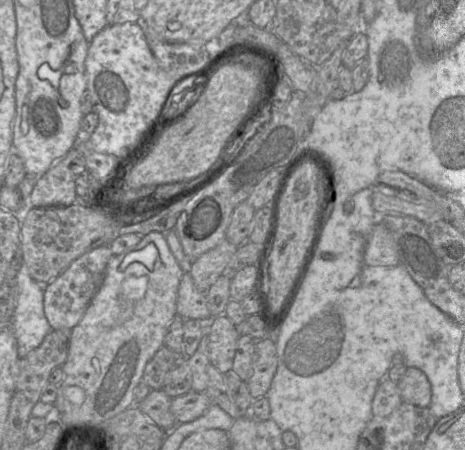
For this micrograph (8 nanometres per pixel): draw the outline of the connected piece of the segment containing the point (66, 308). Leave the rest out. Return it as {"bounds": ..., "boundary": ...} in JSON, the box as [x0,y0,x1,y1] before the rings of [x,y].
{"bounds":[42,245,112,331],"boundary":[[[109,245],[95,247],[72,261],[54,280],[42,285],[44,313],[51,329],[70,331],[78,324],[102,282],[106,265],[112,255]]]}

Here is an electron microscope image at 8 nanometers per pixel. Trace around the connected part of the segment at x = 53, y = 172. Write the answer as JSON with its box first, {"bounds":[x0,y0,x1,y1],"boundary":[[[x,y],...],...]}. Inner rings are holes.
{"bounds":[30,147,79,207],"boundary":[[[73,147],[36,179],[30,194],[31,207],[69,206],[78,201],[70,164],[79,155]]]}

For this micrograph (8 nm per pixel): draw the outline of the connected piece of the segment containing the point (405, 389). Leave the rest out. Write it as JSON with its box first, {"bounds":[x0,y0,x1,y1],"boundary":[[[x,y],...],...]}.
{"bounds":[397,367,431,407],"boundary":[[[406,367],[405,374],[397,384],[402,401],[419,407],[429,407],[431,384],[419,368]]]}

